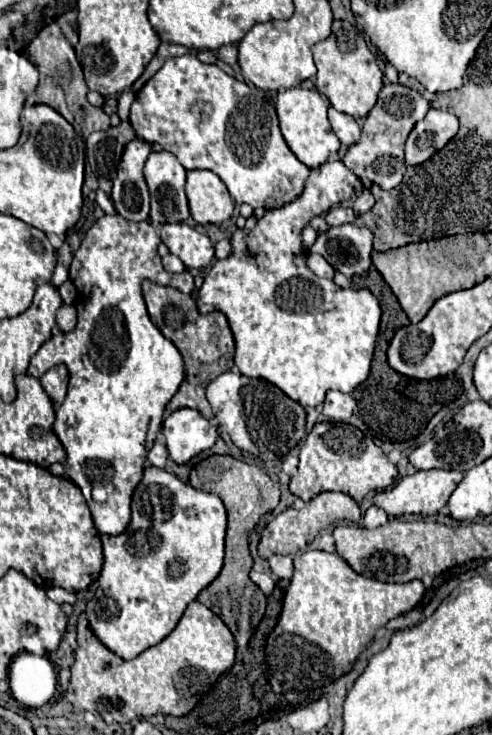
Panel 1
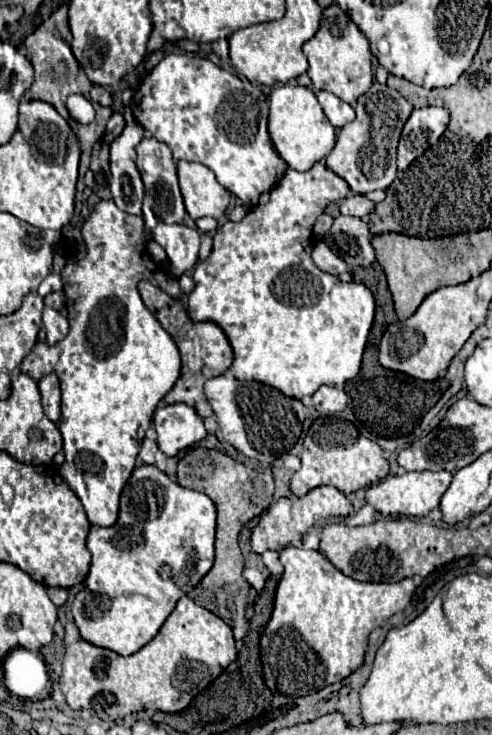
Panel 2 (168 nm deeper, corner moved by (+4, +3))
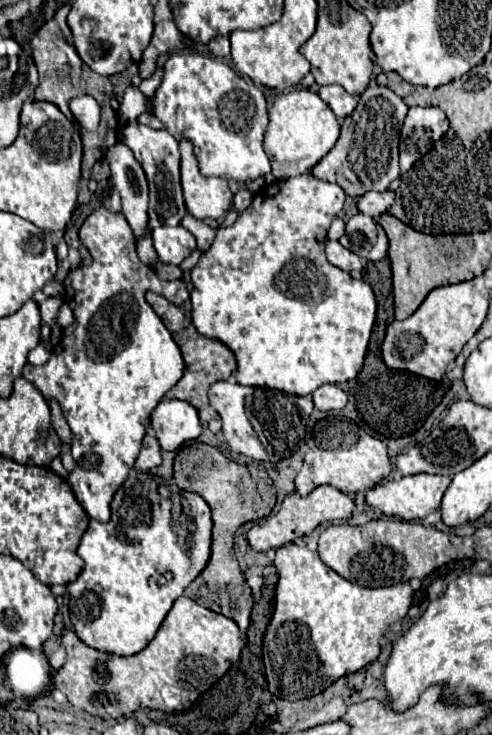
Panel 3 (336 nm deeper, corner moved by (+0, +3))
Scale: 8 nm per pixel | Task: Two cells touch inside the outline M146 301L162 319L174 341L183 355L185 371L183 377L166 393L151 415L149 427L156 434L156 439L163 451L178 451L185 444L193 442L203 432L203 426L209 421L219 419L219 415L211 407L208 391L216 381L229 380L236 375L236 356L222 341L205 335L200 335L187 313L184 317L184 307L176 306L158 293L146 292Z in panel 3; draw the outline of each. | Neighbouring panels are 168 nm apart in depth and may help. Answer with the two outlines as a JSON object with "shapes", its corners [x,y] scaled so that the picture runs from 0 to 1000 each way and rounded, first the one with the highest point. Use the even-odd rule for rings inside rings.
{"shapes":[[[[311,396],[297,397],[295,407],[305,414],[305,418],[313,420],[317,429],[329,434],[341,450],[346,450],[374,488],[376,505],[372,513],[337,535],[335,541],[364,543],[386,548],[390,554],[400,556],[400,565],[404,565],[407,574],[413,578],[423,577],[425,573],[445,570],[443,562],[427,551],[423,532],[427,525],[439,521],[439,518],[465,517],[480,510],[480,484],[451,464],[407,456],[380,426],[378,431],[374,431],[374,426],[370,426],[376,422],[374,418],[360,418],[354,412],[341,410],[337,404],[321,401],[321,399]]],[[[331,541],[305,569],[307,580],[303,581],[317,590],[317,597],[331,614],[362,614],[376,604],[392,601],[413,588],[413,577],[407,574],[400,556],[386,548],[364,543]]]]}

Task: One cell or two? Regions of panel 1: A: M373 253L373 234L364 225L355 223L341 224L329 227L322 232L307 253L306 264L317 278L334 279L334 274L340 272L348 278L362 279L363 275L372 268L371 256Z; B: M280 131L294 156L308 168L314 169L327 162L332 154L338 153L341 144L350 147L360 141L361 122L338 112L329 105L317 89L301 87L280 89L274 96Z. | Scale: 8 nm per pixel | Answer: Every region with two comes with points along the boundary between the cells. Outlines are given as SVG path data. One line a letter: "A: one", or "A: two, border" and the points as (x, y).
A: two, border (309, 251), (319, 253), (335, 272)
B: two, border (329, 105), (327, 110), (328, 123), (341, 143)

